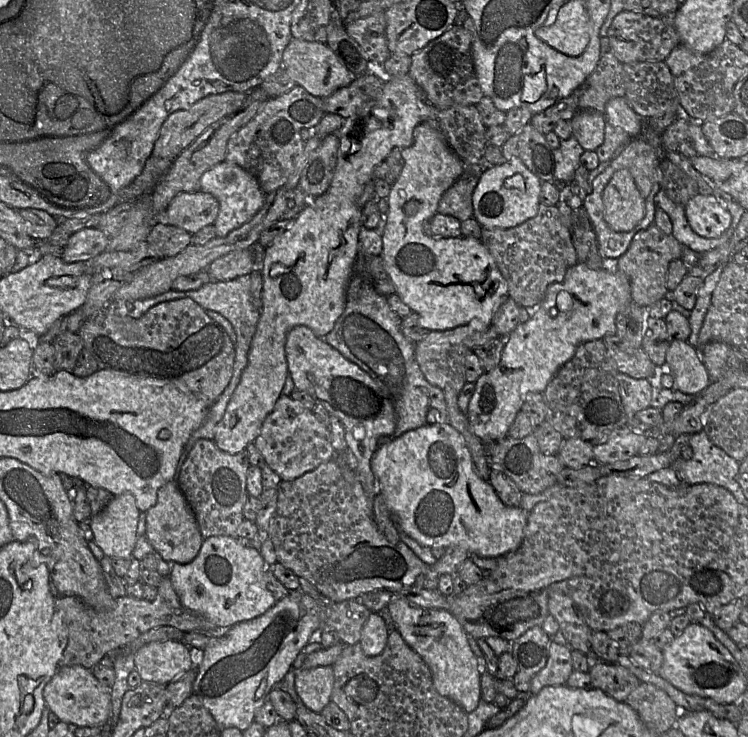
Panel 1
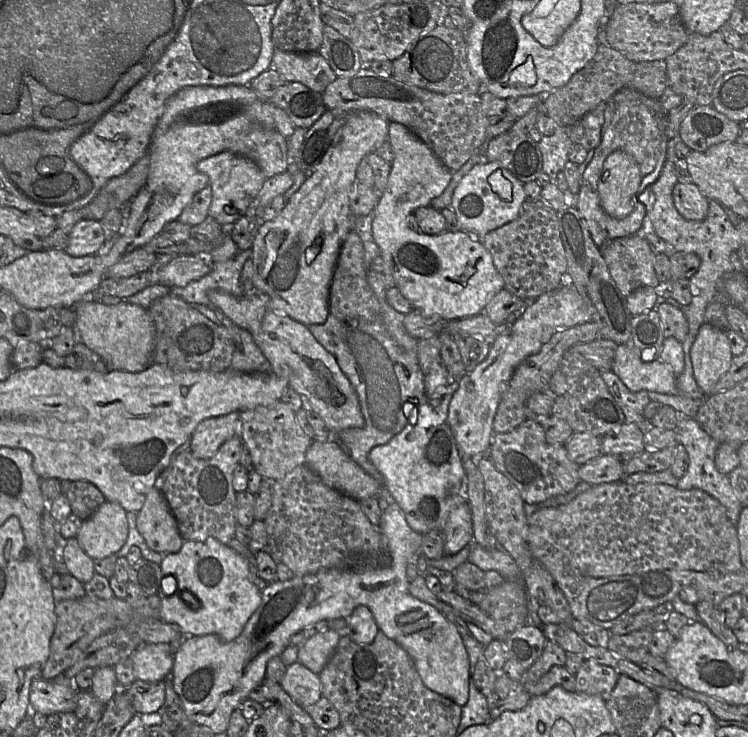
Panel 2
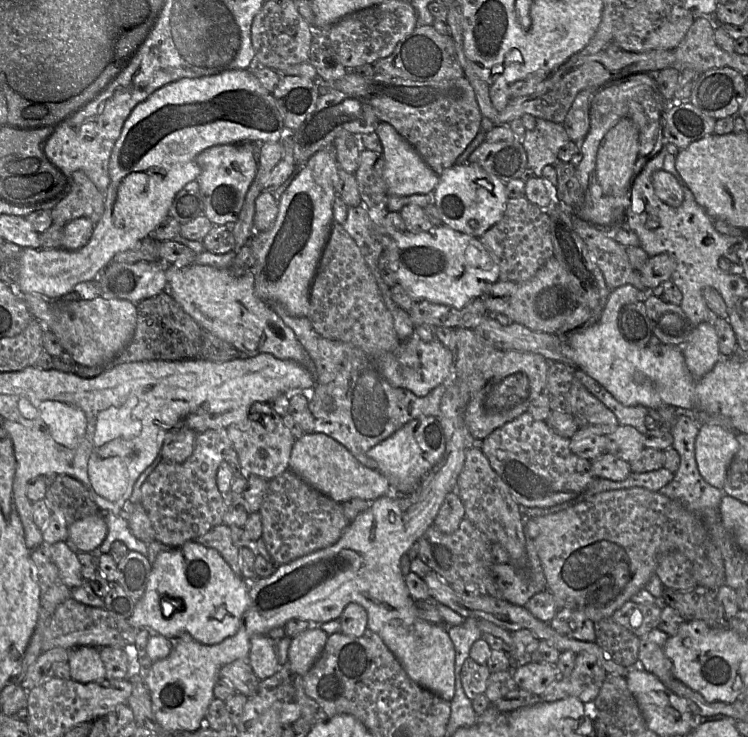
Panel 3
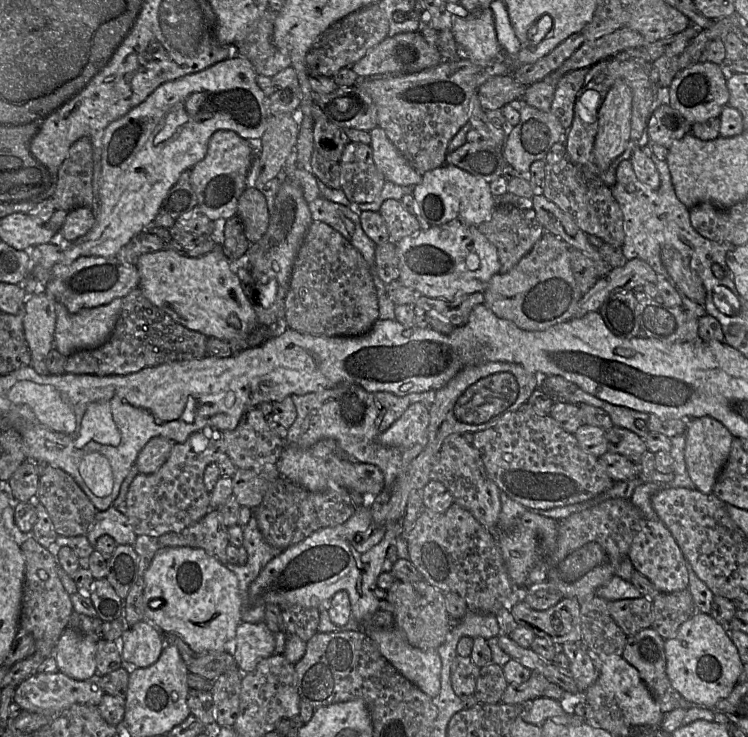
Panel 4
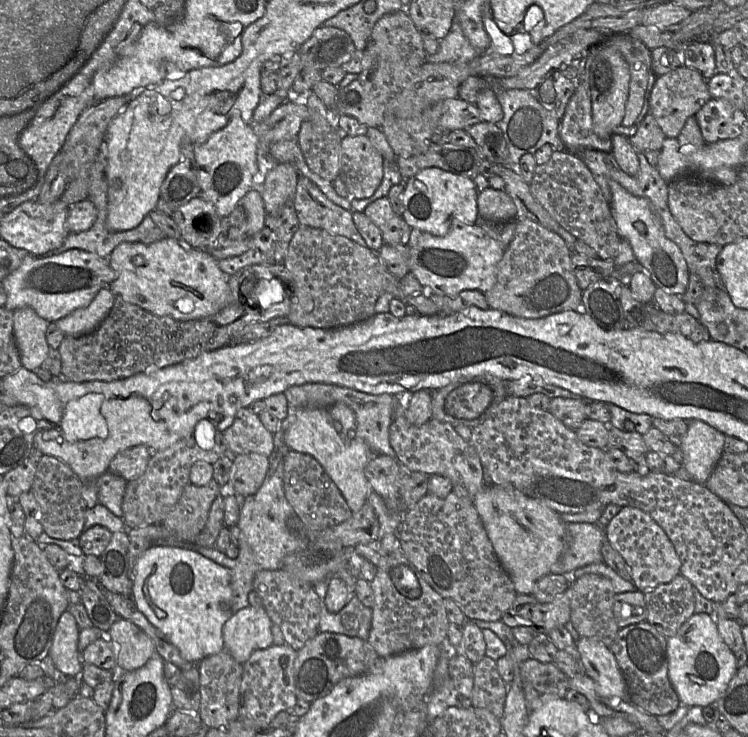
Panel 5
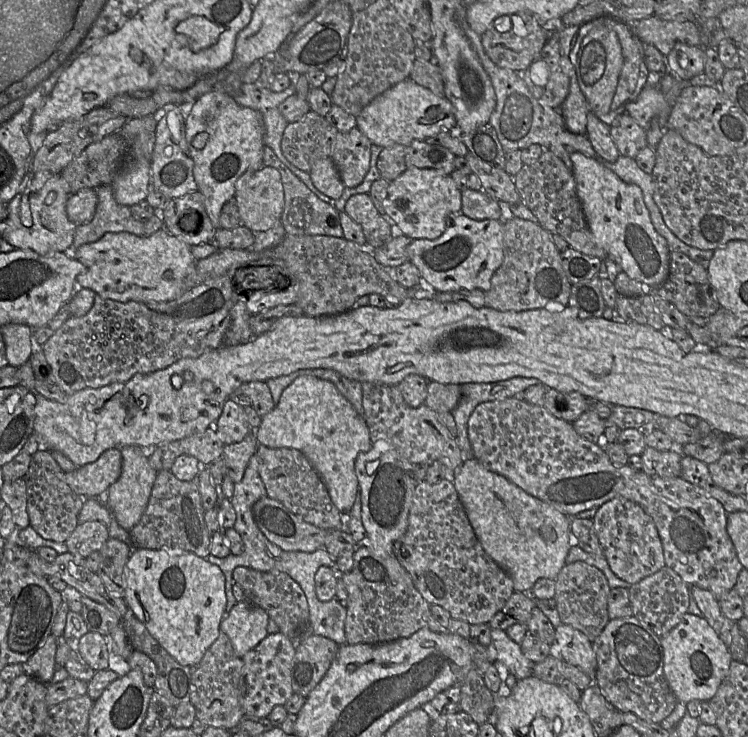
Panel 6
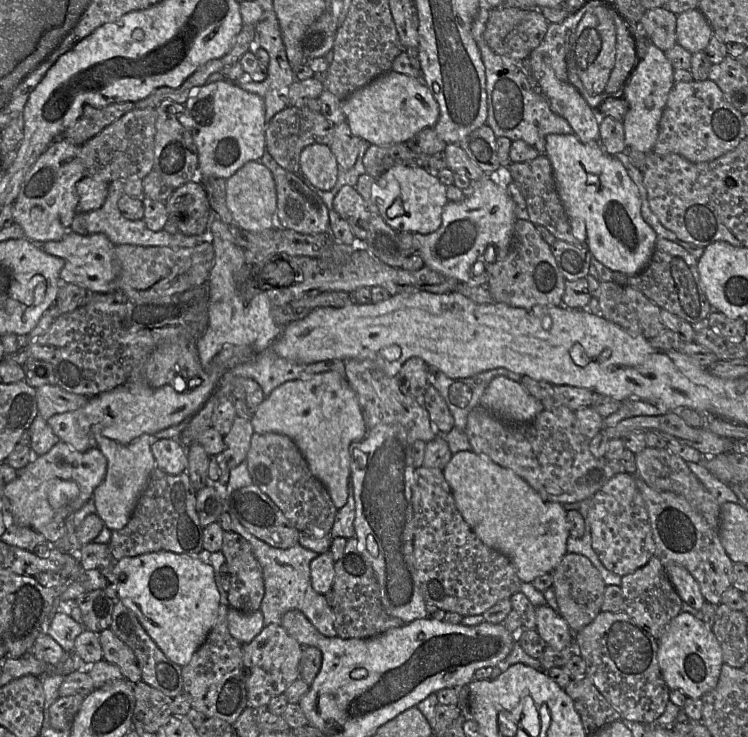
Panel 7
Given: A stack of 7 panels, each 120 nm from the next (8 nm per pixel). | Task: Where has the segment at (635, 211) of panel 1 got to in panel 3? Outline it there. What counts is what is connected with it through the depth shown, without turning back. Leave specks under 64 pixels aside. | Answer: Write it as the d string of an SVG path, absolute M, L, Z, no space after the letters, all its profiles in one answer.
M622 118L611 128L600 142L596 157L597 180L603 192L616 196L625 194L637 176L647 164L647 158L639 157L638 130L629 118Z

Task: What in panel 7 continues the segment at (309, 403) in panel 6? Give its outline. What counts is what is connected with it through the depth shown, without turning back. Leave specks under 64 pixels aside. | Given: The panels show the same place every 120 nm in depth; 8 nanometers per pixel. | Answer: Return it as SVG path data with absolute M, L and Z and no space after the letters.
M324 372L293 379L274 389L251 418L255 433L279 433L290 438L303 454L312 474L324 485L337 509L348 499L349 446L367 434L358 398L346 377Z

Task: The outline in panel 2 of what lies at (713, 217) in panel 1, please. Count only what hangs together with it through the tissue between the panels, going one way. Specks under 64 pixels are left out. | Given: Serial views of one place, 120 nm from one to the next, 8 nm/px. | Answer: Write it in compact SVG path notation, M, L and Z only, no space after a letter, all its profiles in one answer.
M678 182L673 188L673 201L686 219L702 221L707 216L709 199L692 182Z

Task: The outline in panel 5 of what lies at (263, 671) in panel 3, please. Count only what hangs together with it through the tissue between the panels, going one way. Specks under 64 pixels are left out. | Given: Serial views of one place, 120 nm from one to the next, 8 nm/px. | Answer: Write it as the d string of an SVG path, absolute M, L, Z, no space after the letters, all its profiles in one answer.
M249 605L233 613L223 626L225 649L243 665L254 651L273 645L272 624L263 606Z

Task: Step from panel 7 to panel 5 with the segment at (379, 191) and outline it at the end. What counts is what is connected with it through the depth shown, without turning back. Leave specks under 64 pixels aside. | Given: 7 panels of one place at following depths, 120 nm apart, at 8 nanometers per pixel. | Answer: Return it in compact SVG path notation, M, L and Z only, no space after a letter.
M436 167L424 168L406 181L400 215L411 228L444 236L453 217L459 217L467 224L478 224L477 196L478 190L471 178Z

